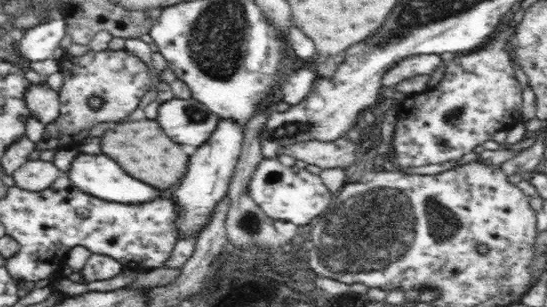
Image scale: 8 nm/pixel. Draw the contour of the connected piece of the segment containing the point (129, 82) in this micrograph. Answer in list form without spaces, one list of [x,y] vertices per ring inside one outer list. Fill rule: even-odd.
[[[89,50],[82,56],[65,55],[63,67],[63,85],[59,91],[60,113],[53,124],[45,124],[43,138],[35,144],[37,149],[54,149],[73,147],[73,135],[85,135],[98,123],[121,121],[129,113],[133,113],[139,101],[151,89],[151,72],[149,67],[132,52],[123,50],[104,51]],[[96,97],[103,101],[99,109],[89,107],[89,99]]]

